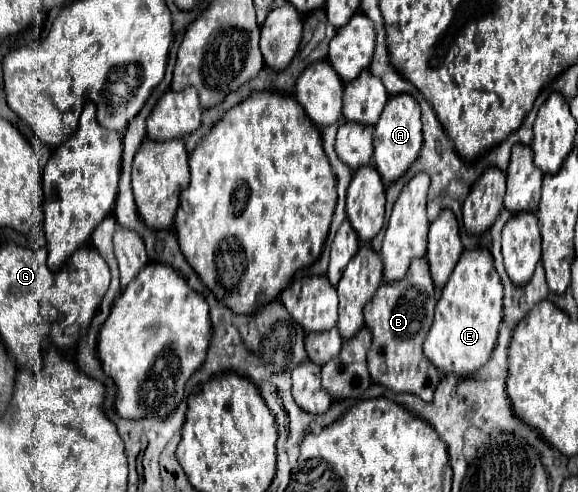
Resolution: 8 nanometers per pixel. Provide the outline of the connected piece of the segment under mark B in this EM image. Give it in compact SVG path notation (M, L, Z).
M415 259L407 275L389 285L383 283L373 299L365 305L363 317L365 327L373 335L373 343L367 355L369 373L375 383L385 385L395 393L413 393L423 401L431 401L435 387L439 383L439 371L423 355L423 341L433 323L435 309L435 287L429 275L429 265L425 259Z

